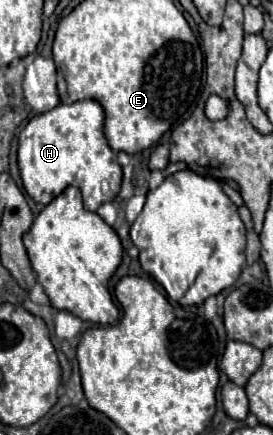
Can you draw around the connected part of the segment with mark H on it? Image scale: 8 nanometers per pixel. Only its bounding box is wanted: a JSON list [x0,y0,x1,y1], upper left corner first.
[19,100,121,212]

